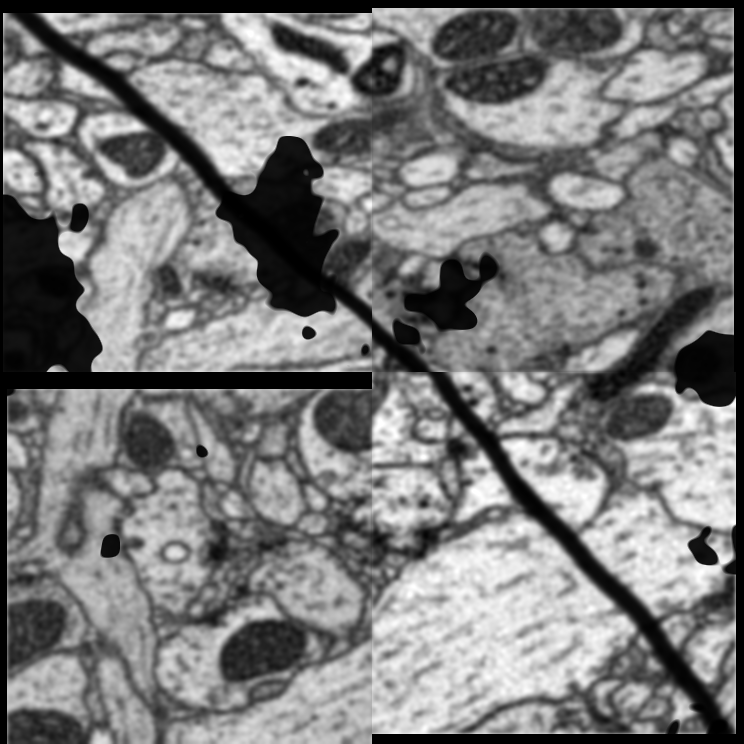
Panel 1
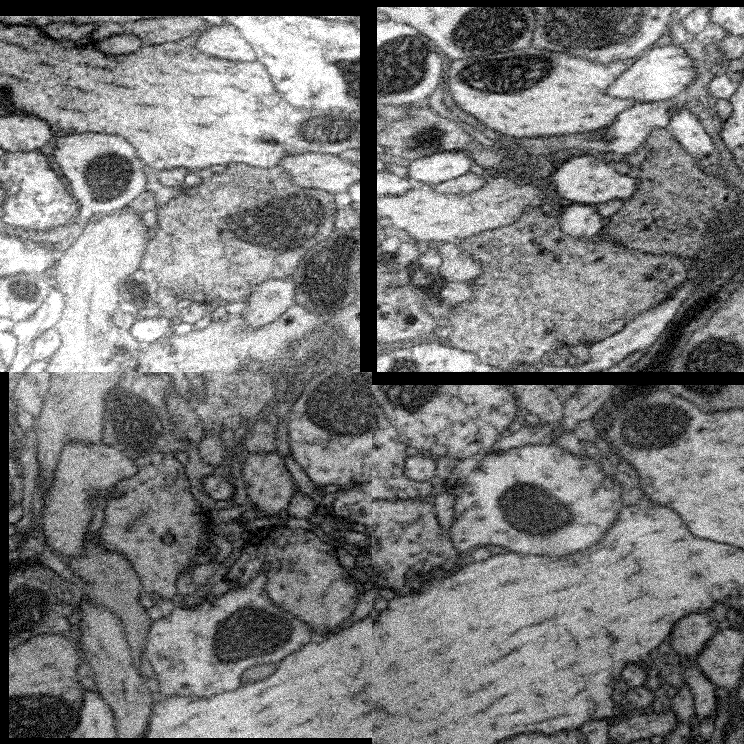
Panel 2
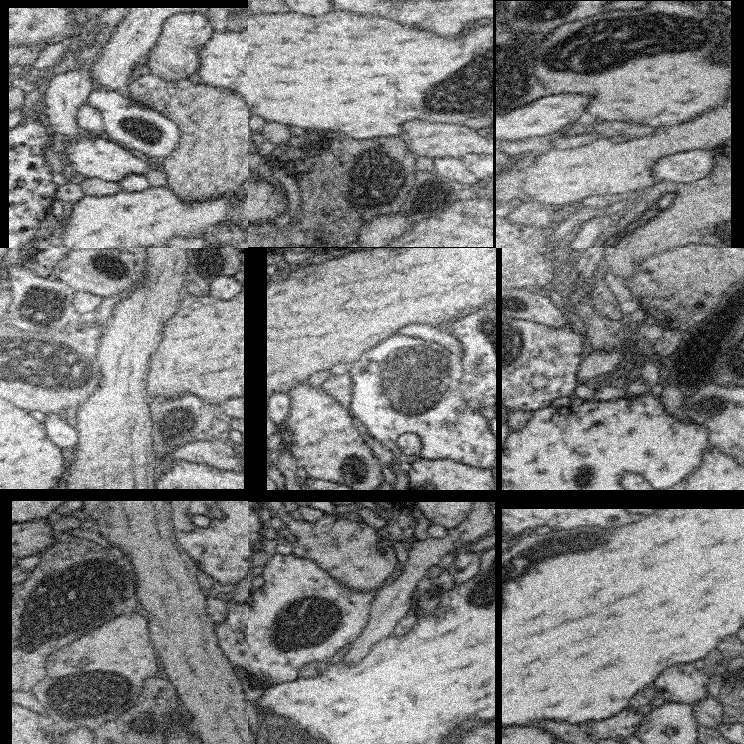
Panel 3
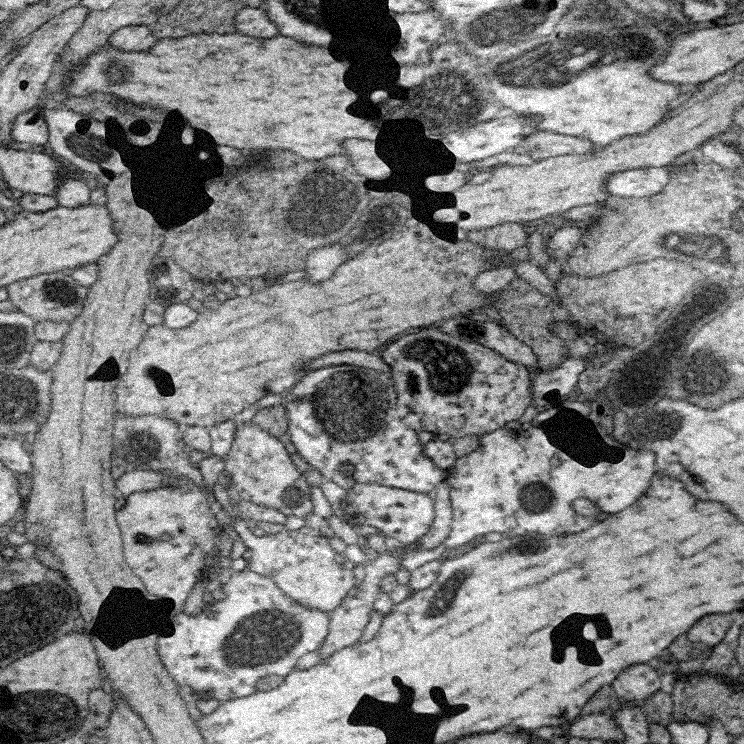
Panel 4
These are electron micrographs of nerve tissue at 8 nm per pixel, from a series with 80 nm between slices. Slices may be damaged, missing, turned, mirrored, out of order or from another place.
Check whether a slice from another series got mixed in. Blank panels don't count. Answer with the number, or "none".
none

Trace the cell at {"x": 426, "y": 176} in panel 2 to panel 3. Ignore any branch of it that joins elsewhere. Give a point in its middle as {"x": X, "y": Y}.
{"x": 554, "y": 112}

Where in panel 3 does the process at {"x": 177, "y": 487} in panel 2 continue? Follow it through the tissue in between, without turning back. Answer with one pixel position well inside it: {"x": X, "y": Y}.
{"x": 227, "y": 550}

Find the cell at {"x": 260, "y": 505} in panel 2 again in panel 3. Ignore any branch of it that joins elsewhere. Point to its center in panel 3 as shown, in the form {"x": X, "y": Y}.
{"x": 320, "y": 432}

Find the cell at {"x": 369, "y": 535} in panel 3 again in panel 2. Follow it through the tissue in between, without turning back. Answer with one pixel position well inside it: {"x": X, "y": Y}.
{"x": 304, "y": 576}

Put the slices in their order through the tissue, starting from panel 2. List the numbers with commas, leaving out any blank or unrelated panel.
2, 1, 4, 3

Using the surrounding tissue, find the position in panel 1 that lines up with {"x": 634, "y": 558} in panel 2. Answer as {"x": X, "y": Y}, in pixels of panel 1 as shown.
{"x": 609, "y": 552}

